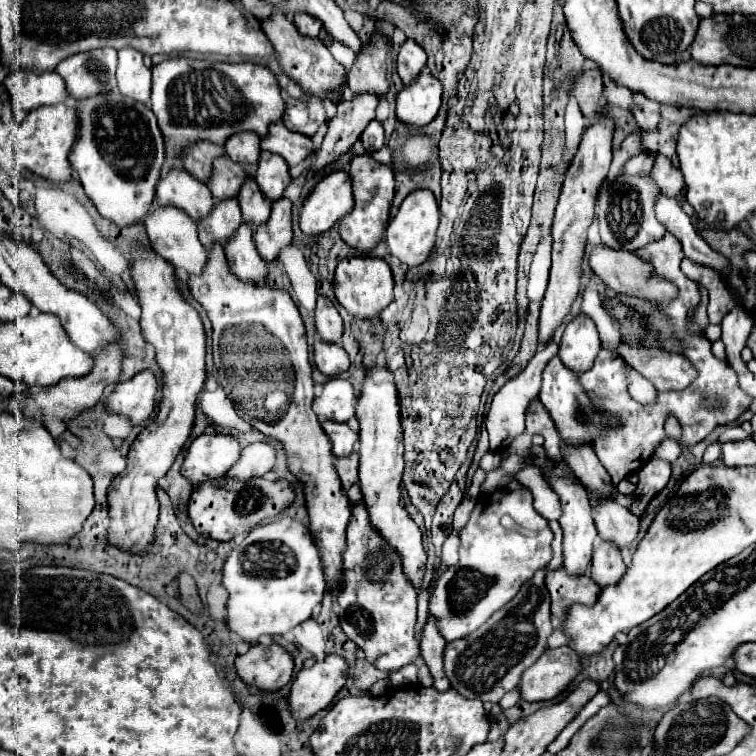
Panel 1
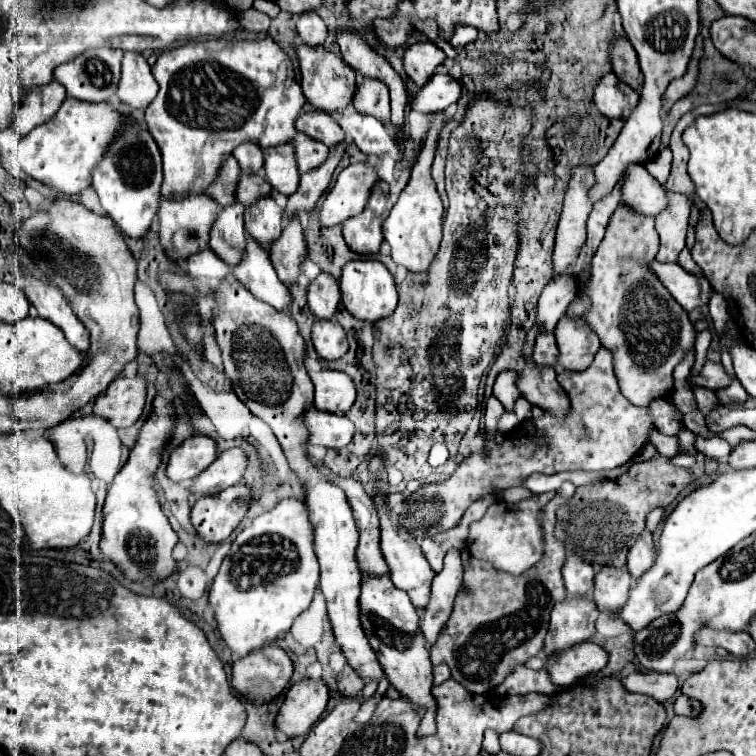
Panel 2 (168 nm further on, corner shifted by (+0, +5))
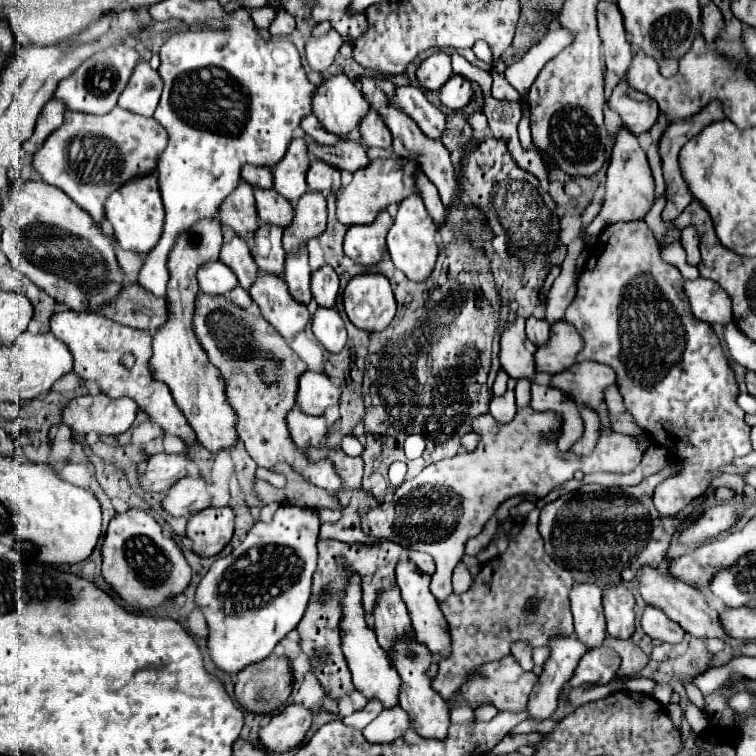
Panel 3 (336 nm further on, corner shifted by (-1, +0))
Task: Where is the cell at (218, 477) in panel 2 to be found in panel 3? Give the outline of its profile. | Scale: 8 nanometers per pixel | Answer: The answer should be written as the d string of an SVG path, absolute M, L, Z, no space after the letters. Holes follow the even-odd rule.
M181 478L173 488L169 488L167 496L163 498L163 508L171 516L187 516L195 514L211 504L211 496L205 488L203 478Z

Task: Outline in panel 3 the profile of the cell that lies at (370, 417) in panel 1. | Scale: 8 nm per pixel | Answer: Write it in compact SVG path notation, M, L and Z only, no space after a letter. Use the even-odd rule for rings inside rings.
M401 560L397 564L397 586L401 590L401 598L409 610L409 616L413 620L413 630L415 630L415 638L419 644L425 644L431 654L445 658L449 656L449 648L451 648L451 636L449 636L449 626L445 624L445 618L439 610L439 602L435 600L435 596L429 590L429 582L431 576L429 574L421 574L419 568L409 562L409 560Z

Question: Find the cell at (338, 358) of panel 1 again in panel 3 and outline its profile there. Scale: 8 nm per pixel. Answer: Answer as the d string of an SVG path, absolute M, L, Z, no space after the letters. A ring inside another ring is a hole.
M317 308L311 320L311 328L315 338L333 354L341 352L341 348L347 342L347 332L343 326L343 318L335 308Z

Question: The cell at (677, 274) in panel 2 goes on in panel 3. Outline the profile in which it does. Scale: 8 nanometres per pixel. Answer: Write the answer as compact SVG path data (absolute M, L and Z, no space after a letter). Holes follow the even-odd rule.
M697 278L691 282L685 282L685 294L691 300L691 310L697 320L703 320L707 324L729 324L733 322L733 310L729 294L713 284L711 280Z

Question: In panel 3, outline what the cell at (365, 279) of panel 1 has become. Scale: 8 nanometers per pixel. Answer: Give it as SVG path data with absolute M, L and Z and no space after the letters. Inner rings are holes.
M359 274L349 280L343 292L349 320L365 332L387 328L395 316L395 296L383 274Z

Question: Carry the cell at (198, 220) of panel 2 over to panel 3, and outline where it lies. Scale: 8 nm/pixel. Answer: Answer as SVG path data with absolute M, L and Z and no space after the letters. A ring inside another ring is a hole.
M201 220L191 230L183 232L177 238L177 244L169 256L169 288L167 288L167 320L161 328L155 330L151 348L151 372L153 376L167 384L175 404L185 414L187 422L197 434L201 446L209 452L229 450L239 442L237 436L237 412L233 412L227 396L225 396L225 380L221 372L209 362L201 342L193 330L193 312L195 312L195 298L199 292L197 284L197 270L207 264L219 260L219 252L223 246L221 224L217 220Z

